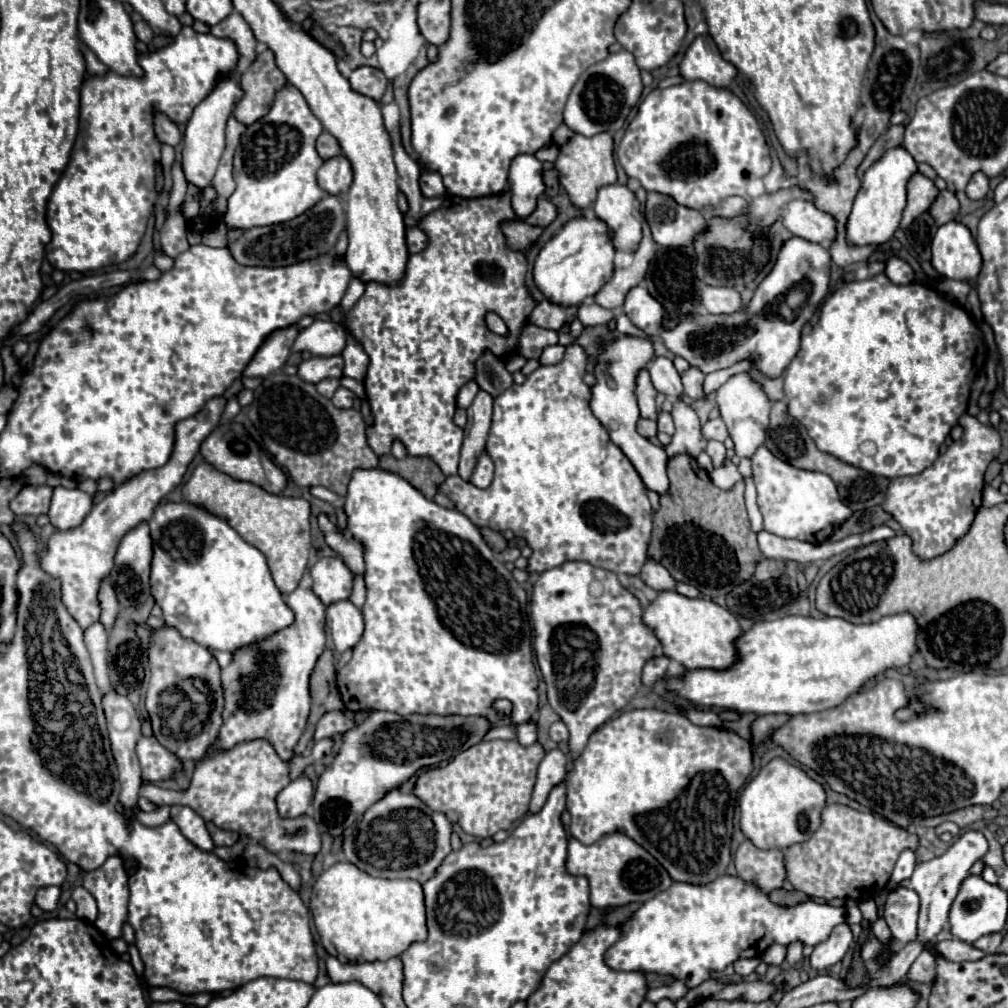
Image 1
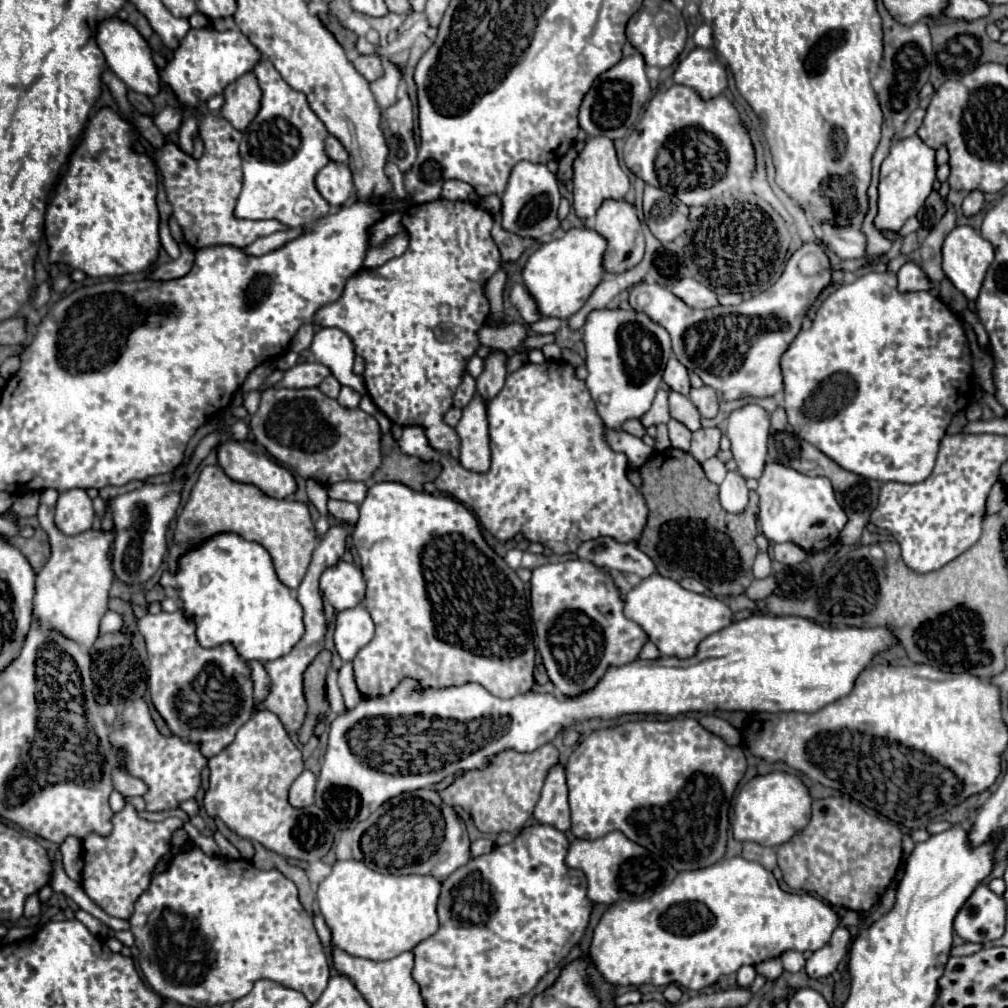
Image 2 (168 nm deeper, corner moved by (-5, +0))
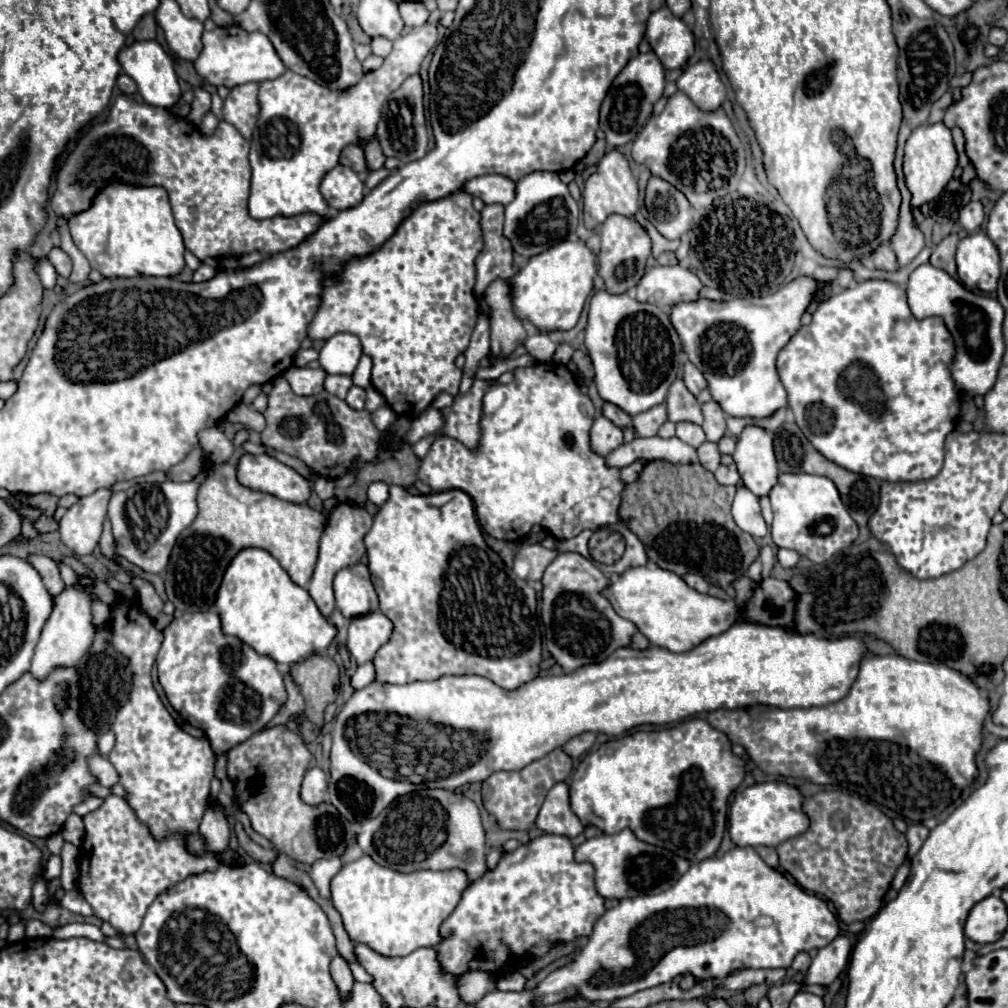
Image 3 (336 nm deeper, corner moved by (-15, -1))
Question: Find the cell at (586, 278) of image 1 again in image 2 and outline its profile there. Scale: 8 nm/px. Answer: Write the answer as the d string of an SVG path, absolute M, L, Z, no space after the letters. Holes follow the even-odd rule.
M572 228L562 238L554 238L542 244L524 264L522 280L528 294L536 300L538 312L542 316L552 316L568 320L574 316L588 296L594 292L602 278L602 252L606 250L606 240L594 230Z

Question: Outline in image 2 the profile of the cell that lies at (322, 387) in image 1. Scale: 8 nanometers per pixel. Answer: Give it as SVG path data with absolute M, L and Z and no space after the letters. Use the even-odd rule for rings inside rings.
M330 374L326 380L322 380L322 384L318 386L326 396L330 396L330 398L336 398L338 396L338 392L340 392L340 382Z

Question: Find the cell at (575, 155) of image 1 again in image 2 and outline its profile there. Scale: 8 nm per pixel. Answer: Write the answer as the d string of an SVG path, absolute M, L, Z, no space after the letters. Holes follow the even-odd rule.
M598 136L598 138L590 138L586 142L582 154L573 163L572 183L572 194L574 194L572 206L574 206L576 216L582 218L582 220L594 216L604 200L608 200L608 198L622 200L626 196L626 192L630 188L630 182L628 182L628 176L622 172L622 168L618 164L612 140L606 140L604 136Z

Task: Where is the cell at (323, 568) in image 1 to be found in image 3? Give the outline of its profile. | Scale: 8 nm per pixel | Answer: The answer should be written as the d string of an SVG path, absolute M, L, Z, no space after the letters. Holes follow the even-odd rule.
M362 563L344 567L340 569L340 573L336 573L334 595L336 607L348 619L378 609L378 595L370 581L370 571Z

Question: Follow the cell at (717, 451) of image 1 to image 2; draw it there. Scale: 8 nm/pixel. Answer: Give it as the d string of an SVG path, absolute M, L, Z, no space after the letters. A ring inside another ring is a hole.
M728 472L720 484L720 504L730 514L742 514L748 506L748 488L738 472Z

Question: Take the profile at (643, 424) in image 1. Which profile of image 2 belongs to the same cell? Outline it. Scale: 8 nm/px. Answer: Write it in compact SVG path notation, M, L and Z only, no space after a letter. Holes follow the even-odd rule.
M626 420L626 422L622 424L622 430L628 432L628 434L632 434L632 436L638 436L638 438L642 438L642 436L646 434L644 426L640 424L640 420Z

